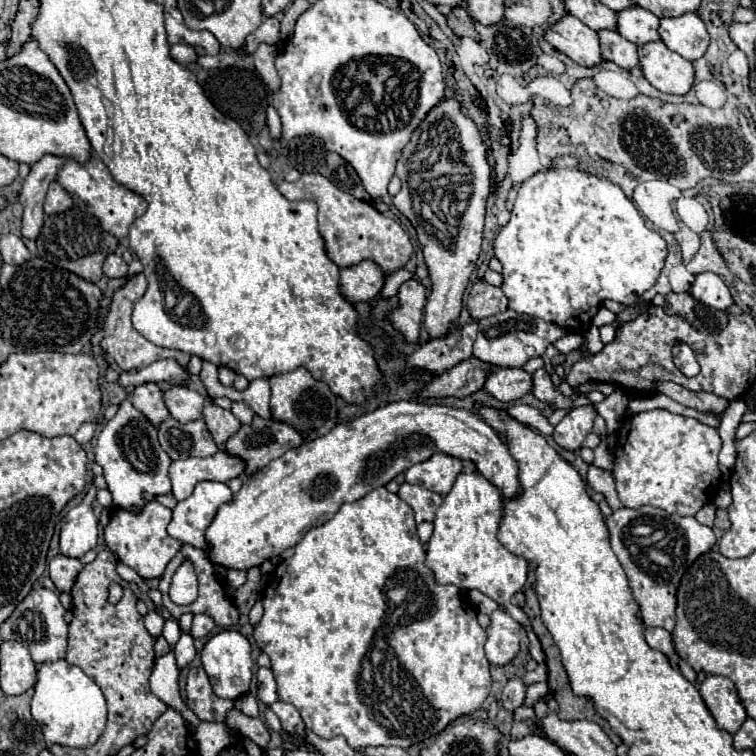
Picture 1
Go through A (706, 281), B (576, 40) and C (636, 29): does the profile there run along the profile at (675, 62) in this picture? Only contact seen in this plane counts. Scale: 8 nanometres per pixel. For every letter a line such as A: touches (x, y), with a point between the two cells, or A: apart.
A: apart
B: apart
C: touches (647, 42)

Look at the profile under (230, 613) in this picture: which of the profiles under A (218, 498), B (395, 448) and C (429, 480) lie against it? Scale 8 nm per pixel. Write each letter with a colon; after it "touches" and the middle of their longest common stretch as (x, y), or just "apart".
A: touches (195, 547)
B: touches (209, 558)
C: apart

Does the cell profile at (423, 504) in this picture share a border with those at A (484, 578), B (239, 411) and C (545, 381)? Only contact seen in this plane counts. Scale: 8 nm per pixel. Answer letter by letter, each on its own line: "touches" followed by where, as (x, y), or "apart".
A: touches (437, 509)
B: apart
C: apart

